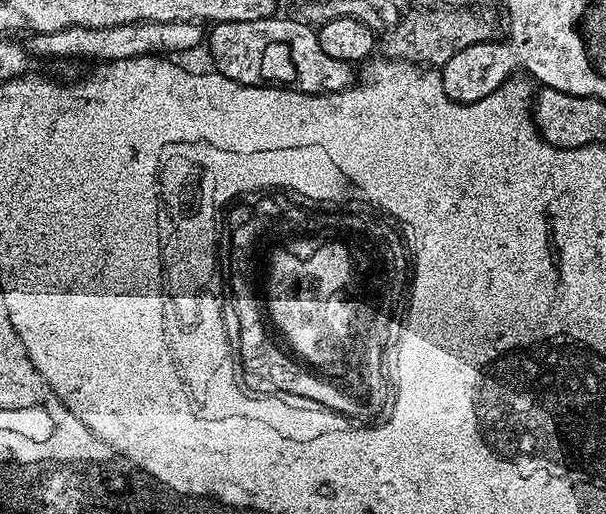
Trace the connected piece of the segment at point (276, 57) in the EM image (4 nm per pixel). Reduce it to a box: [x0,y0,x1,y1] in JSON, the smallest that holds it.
[205,17,352,93]

